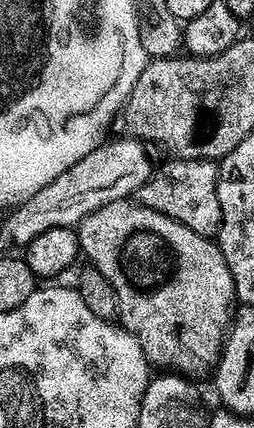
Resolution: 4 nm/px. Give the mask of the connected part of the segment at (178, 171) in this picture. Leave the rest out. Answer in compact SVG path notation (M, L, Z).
M169 158L153 170L147 181L137 189L135 198L141 207L149 207L190 229L199 235L216 237L220 234L222 209L218 205L217 164L211 159Z

